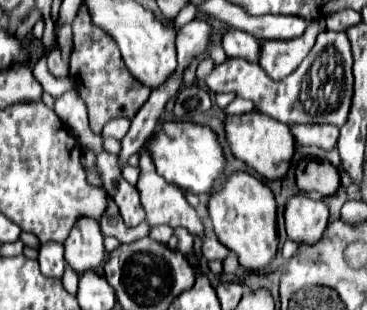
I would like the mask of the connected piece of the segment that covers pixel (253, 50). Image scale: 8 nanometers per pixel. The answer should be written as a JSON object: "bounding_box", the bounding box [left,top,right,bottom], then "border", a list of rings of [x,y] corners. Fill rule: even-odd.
{"bounding_box":[221,28,259,62],"border":[[[231,28],[223,34],[221,38],[221,46],[225,50],[227,56],[237,56],[237,58],[247,58],[249,62],[257,62],[259,60],[259,42],[257,38],[253,38],[251,34]]]}

